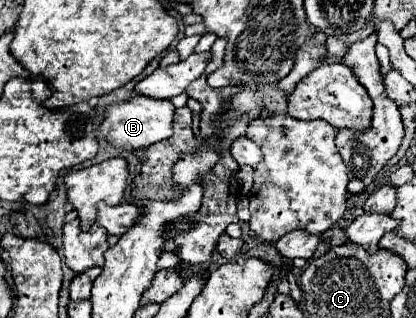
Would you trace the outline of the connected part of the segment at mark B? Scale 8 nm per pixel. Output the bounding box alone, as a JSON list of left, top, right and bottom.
[101,96,175,150]

